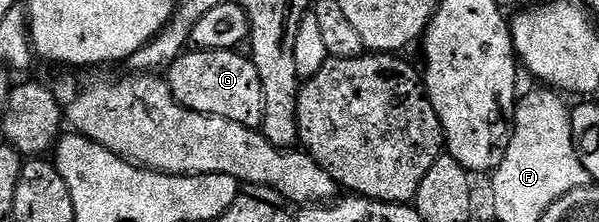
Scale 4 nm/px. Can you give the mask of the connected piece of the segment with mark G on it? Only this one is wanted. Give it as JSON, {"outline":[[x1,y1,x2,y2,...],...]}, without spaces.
{"outline":[[187,50,168,68,168,82,174,100,181,107,190,111,224,117,228,121,236,121,245,127,261,128,264,117,264,89,260,89,260,73,256,73,256,65,245,54,232,51,200,51]]}

